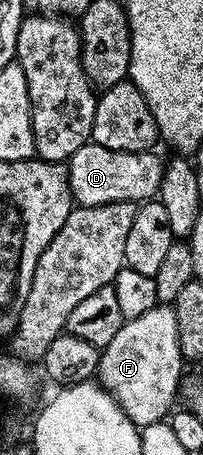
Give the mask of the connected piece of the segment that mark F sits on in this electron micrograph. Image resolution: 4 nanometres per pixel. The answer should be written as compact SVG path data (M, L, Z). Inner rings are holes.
M158 303L149 314L123 321L113 342L101 350L97 380L118 402L121 410L125 410L136 428L142 429L150 423L166 421L176 407L175 395L179 392L179 375L183 367L185 361L177 334L177 314L172 305Z

